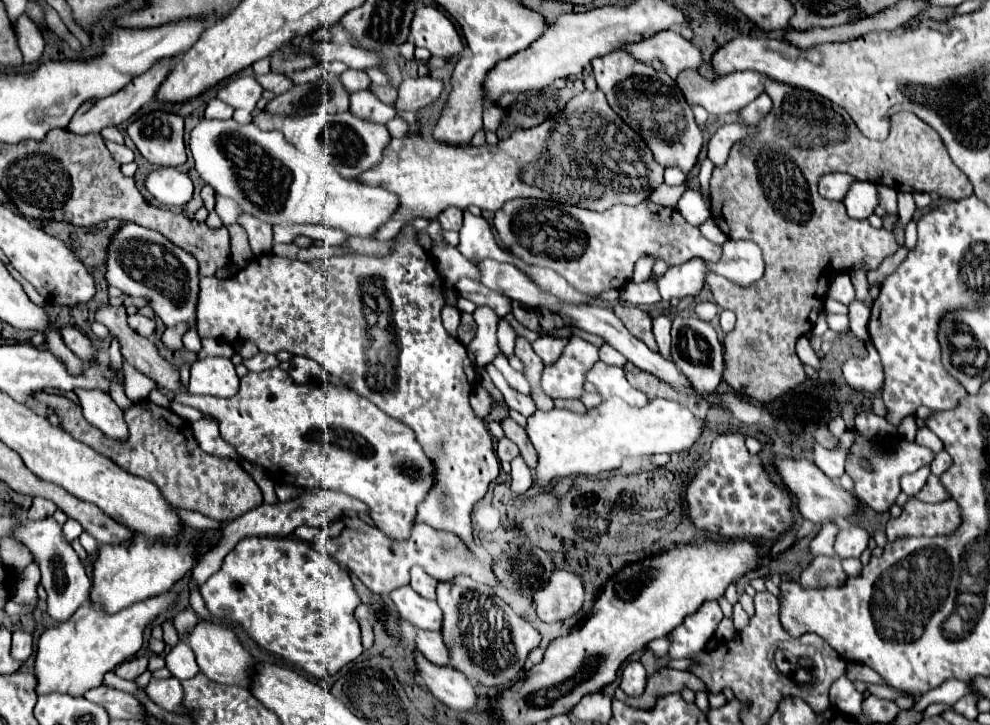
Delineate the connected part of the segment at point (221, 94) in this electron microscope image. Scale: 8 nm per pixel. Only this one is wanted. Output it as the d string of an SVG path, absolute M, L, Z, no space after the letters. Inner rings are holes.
M246 75L246 77L230 79L224 87L218 89L216 97L234 107L234 121L248 125L248 123L252 123L252 111L254 111L258 99L262 97L262 93L264 93L264 89L256 81L256 77Z

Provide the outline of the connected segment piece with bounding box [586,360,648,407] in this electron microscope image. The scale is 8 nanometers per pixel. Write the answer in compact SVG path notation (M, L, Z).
M598 360L594 364L594 367L588 371L586 379L600 389L602 399L620 397L628 405L636 405L636 407L642 407L642 405L648 403L646 397L644 397L644 393L638 391L638 389L634 389L626 381L626 375L624 375L624 371L620 367L610 367L610 365L606 365L606 363Z

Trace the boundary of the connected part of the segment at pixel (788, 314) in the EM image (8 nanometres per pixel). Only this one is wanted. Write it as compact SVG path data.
M768 77L766 93L772 99L770 113L756 123L754 135L732 145L724 169L714 169L710 179L712 219L730 239L754 241L762 249L766 271L760 281L748 287L736 285L716 273L708 273L706 277L706 285L710 287L716 305L736 313L736 327L724 337L724 381L732 389L762 403L782 397L806 379L802 363L794 351L794 343L800 335L814 329L818 311L824 307L826 285L832 281L832 277L842 273L846 267L858 267L860 261L866 261L868 269L876 269L898 249L898 243L888 229L874 229L867 219L852 221L844 211L844 203L834 203L820 197L816 185L822 175L842 171L858 177L860 181L880 183L898 191L936 191L944 199L964 199L972 195L972 183L952 163L940 135L912 113L894 113L890 119L888 139L870 141L860 135L860 129L856 129L856 123L842 107L816 93L790 87Z

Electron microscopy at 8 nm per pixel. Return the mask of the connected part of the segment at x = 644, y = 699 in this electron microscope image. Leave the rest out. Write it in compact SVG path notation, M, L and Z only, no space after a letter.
M664 667L660 671L656 671L646 685L644 695L640 697L629 697L620 688L616 689L614 698L628 703L628 705L636 705L636 707L650 707L656 697L662 697L666 693L676 693L682 691L684 687L692 689L692 691L708 691L708 687L690 671L676 671L670 667Z

